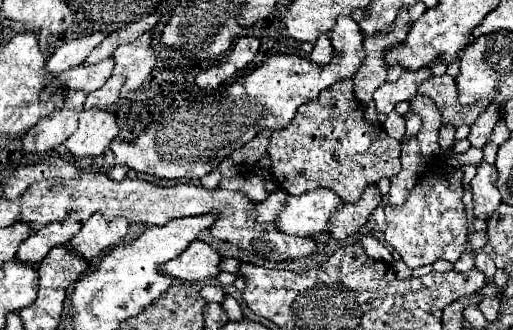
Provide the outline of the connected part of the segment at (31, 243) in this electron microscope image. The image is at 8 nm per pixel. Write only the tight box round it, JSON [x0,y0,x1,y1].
[17,218,81,264]

